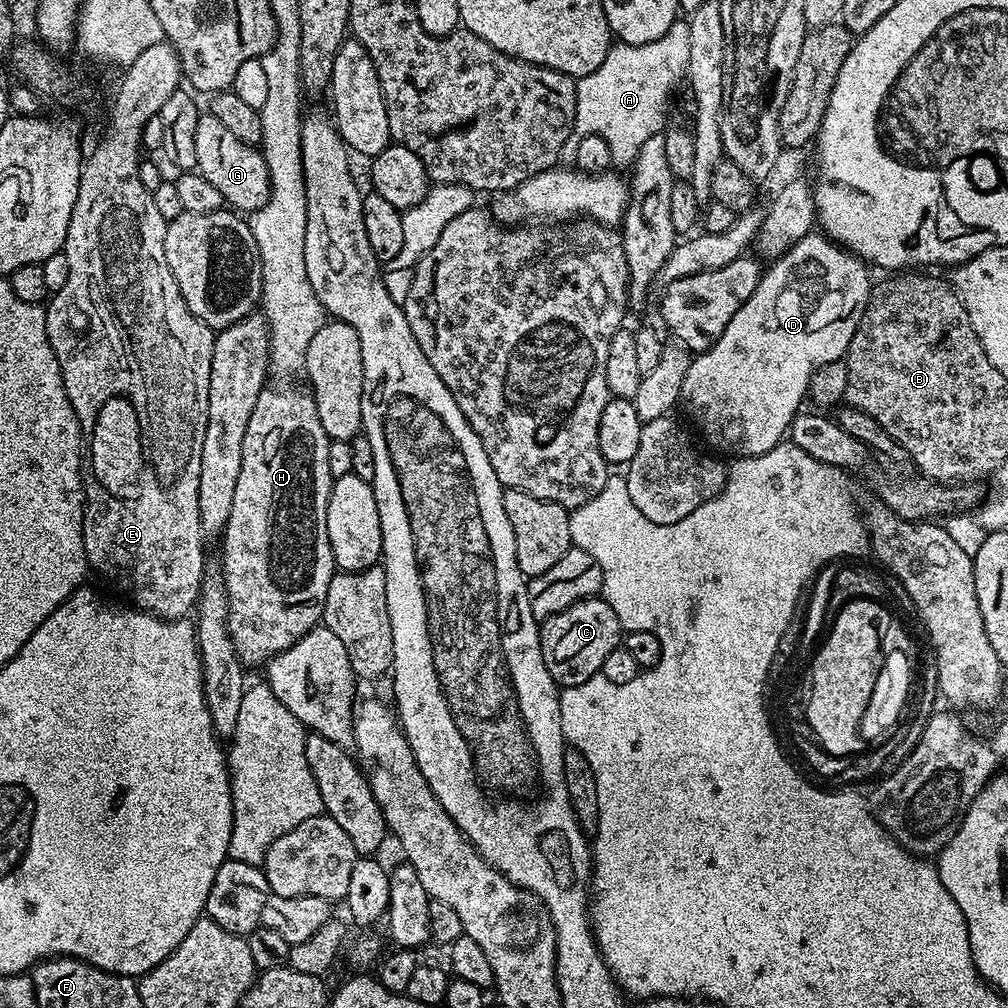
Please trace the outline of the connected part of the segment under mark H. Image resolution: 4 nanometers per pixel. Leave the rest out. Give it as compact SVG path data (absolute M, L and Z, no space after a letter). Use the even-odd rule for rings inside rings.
M269 383L258 394L258 402L254 406L254 414L250 414L250 422L246 426L246 439L242 441L242 471L238 474L238 487L234 490L234 506L230 506L230 518L224 527L222 545L224 544L224 585L228 595L228 629L234 642L234 650L240 663L267 665L282 650L286 650L298 642L311 628L317 627L323 621L326 606L326 590L330 590L330 578L337 571L336 559L330 550L330 538L326 534L326 506L330 498L332 481L330 474L330 441L326 430L322 430L322 418L318 418L318 406L311 391L303 383L275 384Z

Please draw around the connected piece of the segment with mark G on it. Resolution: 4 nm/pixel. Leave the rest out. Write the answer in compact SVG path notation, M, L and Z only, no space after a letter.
M201 114L198 130L194 130L194 154L198 172L218 190L225 205L240 214L257 212L264 205L270 194L270 174L257 145L242 142L242 138L230 134L230 130L211 114Z

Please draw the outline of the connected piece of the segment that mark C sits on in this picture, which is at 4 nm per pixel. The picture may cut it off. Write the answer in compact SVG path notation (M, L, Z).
M603 597L579 600L566 610L550 615L540 624L540 645L543 661L559 687L581 685L599 673L611 650L623 641L624 631L618 614Z

